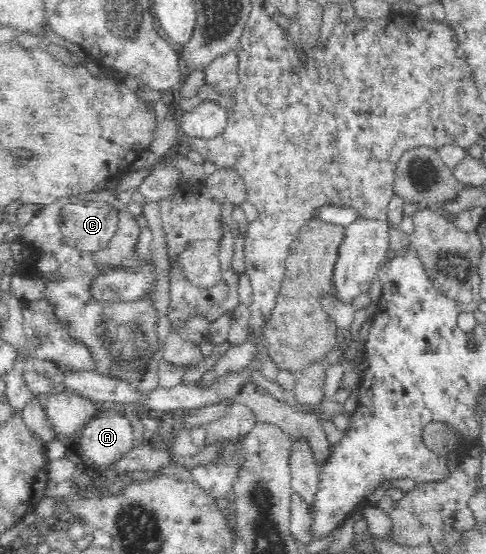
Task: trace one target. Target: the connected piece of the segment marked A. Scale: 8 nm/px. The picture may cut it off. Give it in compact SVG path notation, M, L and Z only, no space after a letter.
M104 413L90 420L81 429L78 456L97 464L102 470L121 460L133 447L135 440L127 417Z

